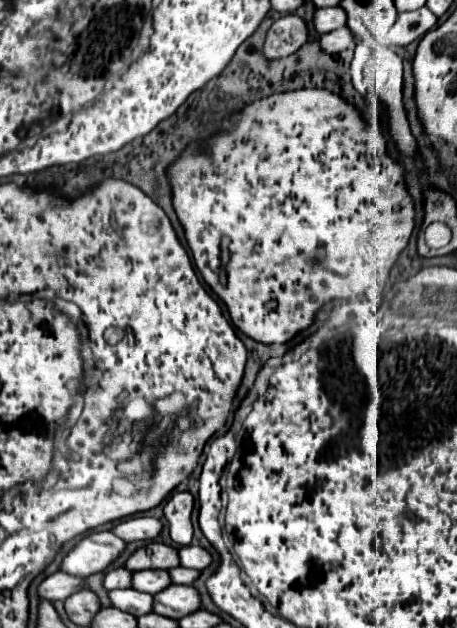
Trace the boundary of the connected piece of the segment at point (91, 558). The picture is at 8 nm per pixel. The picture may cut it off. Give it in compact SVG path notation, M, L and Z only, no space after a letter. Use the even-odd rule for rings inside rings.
M94 532L82 538L60 562L60 570L78 578L102 572L118 554L124 550L126 542L112 532Z

